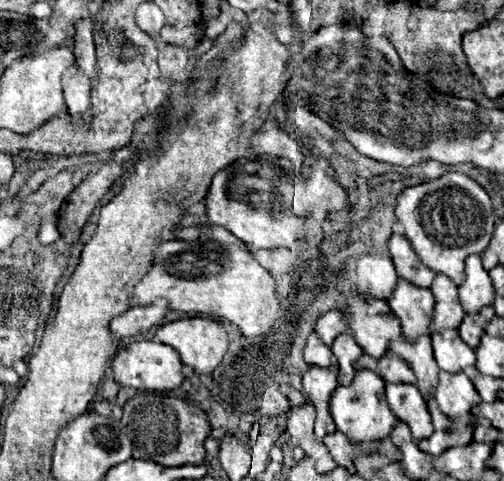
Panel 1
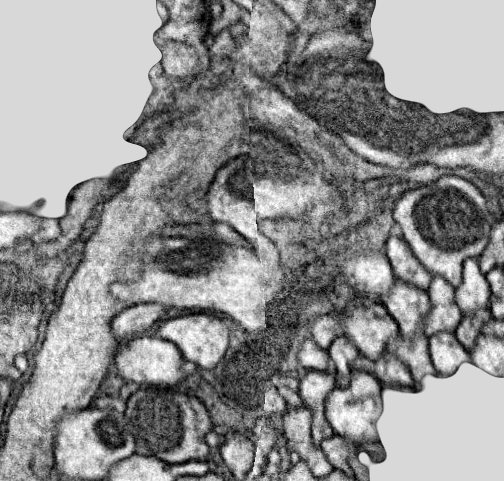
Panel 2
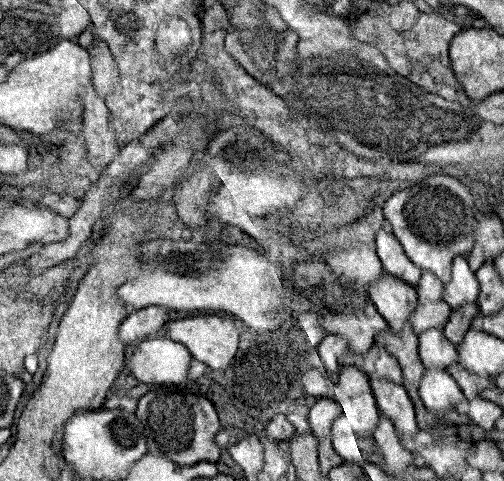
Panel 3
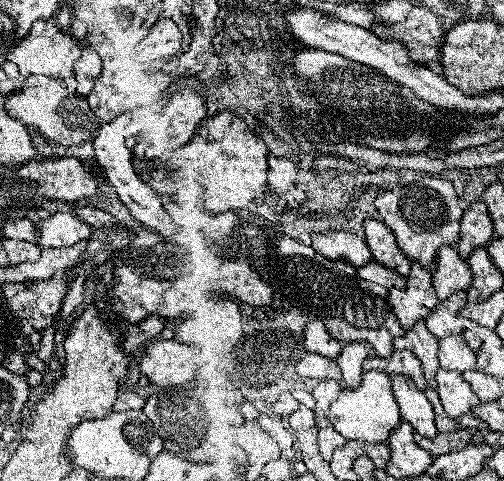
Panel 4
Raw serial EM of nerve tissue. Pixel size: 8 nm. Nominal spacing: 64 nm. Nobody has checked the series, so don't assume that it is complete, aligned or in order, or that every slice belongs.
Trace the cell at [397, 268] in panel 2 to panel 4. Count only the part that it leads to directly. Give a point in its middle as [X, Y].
[384, 250]

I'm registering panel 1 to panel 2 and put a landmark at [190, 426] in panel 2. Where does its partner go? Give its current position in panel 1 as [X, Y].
[187, 430]

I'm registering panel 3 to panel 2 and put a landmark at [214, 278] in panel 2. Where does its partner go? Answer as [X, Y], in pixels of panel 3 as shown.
[224, 280]

